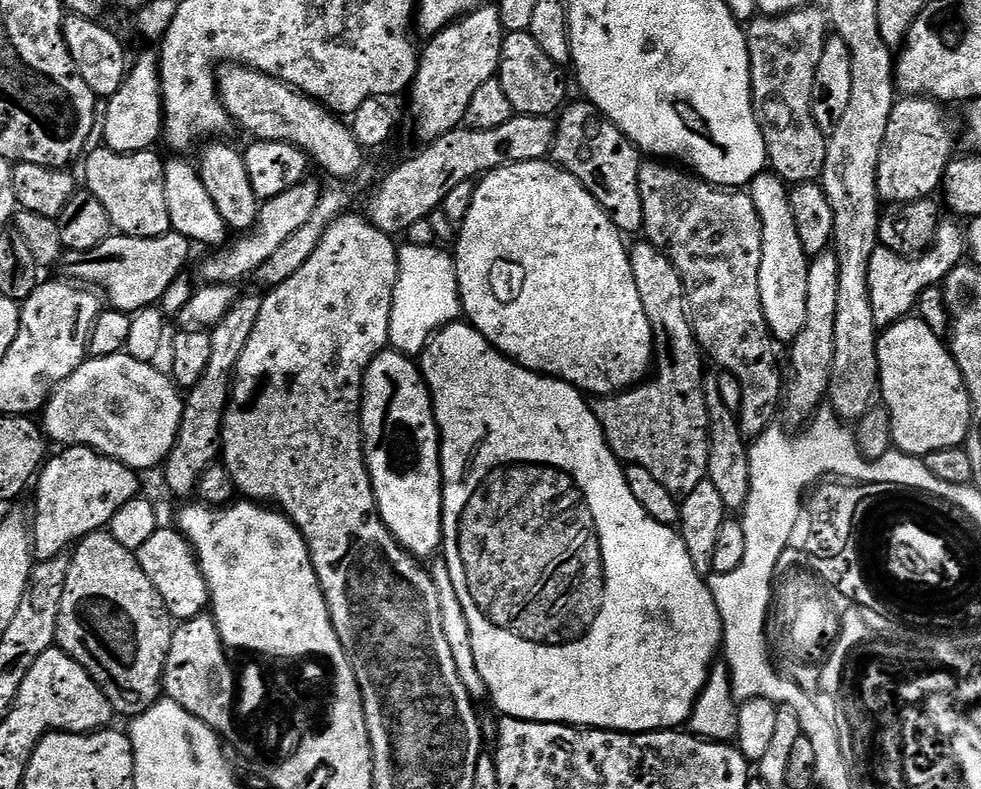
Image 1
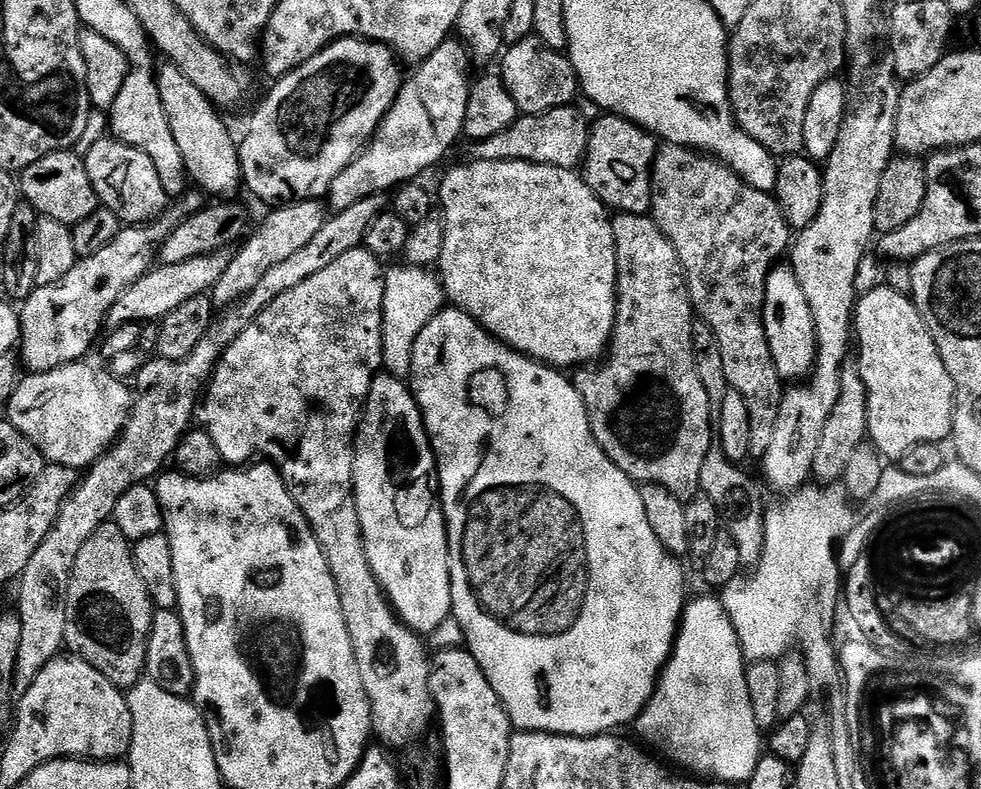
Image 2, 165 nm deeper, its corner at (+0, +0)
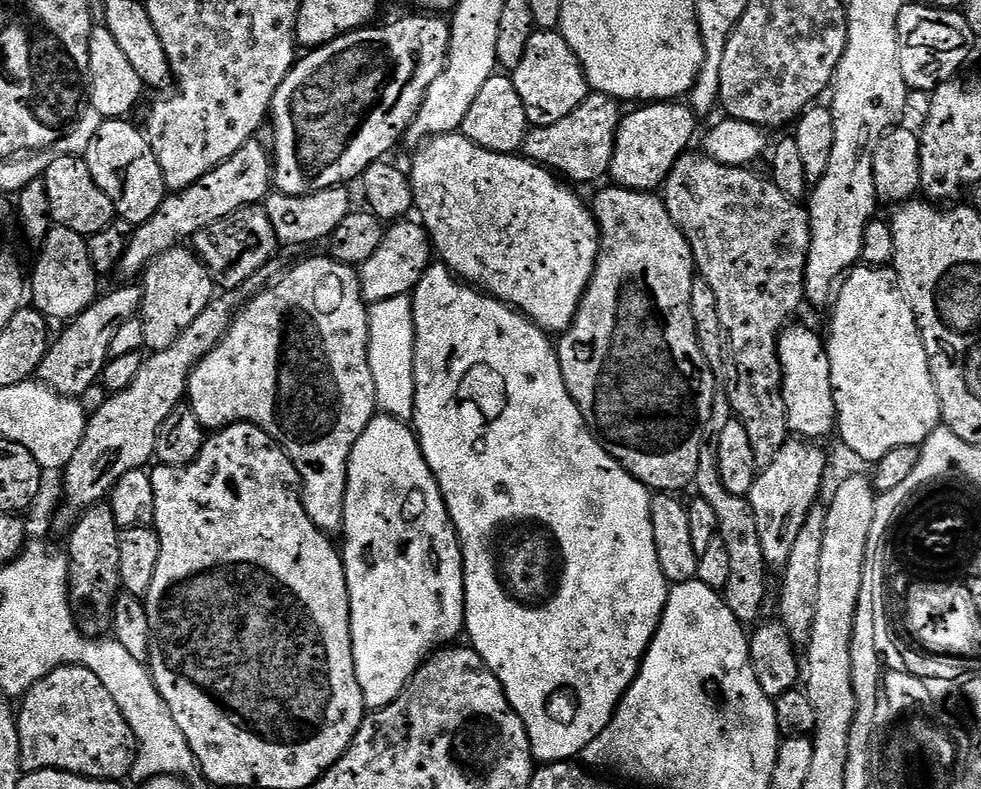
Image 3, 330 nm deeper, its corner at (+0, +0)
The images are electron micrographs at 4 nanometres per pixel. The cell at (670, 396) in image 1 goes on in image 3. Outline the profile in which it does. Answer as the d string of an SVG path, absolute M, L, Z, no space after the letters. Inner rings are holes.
M619 186L604 188L593 200L590 207L597 224L600 225L600 259L596 261L596 269L588 289L576 311L574 322L567 332L559 337L555 345L556 357L562 370L562 378L566 382L566 390L570 398L580 408L581 414L594 429L597 437L606 445L608 453L635 478L641 480L649 490L656 494L680 494L683 488L691 489L696 483L698 462L702 454L702 442L706 439L708 423L712 417L712 408L716 405L716 376L714 366L706 358L696 333L696 322L692 313L692 286L698 276L696 259L692 257L692 247L684 232L670 216L663 199L656 192L639 192Z

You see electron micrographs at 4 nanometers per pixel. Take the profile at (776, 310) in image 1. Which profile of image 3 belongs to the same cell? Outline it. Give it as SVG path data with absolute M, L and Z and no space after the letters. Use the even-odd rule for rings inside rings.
M793 323L779 335L778 353L781 362L781 394L788 410L788 427L797 437L819 441L837 431L836 403L830 382L830 358L825 341L812 328Z

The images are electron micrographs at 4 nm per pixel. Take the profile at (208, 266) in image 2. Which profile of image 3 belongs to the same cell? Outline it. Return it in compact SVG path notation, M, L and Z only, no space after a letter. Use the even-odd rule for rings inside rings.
M128 282L125 288L106 291L97 298L83 313L67 326L68 329L60 337L53 339L48 345L48 353L42 358L39 379L61 396L80 398L91 393L93 386L101 379L104 365L110 359L110 341L125 322L137 319L144 297L143 287Z

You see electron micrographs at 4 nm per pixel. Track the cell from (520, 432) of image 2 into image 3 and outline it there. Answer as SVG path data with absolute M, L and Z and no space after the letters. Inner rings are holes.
M442 262L433 263L426 270L426 274L422 274L418 286L410 295L412 297L412 313L414 314L414 334L416 335L416 341L414 342L414 378L416 379L414 431L420 438L422 454L426 458L430 470L436 475L436 480L440 483L440 493L444 496L452 524L456 528L456 533L460 536L460 544L464 548L464 626L466 636L472 639L469 640L471 648L479 654L482 662L486 662L486 666L492 671L494 678L498 678L498 682L502 686L510 706L518 714L518 718L522 718L522 726L526 726L526 734L532 747L533 757L544 764L571 761L573 758L579 757L583 753L584 748L590 746L590 742L594 742L594 738L598 738L598 734L602 734L602 730L606 730L606 726L612 721L612 715L616 712L621 698L627 694L628 687L634 682L634 678L640 672L640 663L644 661L644 655L647 654L650 642L658 630L660 619L664 617L664 607L668 601L670 585L668 579L662 574L662 566L658 562L658 550L654 546L654 526L652 525L653 493L641 480L635 480L608 453L607 447L601 443L595 431L593 431L588 421L581 414L580 408L574 402L574 398L570 398L570 394L566 390L566 382L562 378L562 370L556 357L553 341L548 341L551 340L549 333L539 328L524 313L511 308L509 304L504 304L502 301L494 299L479 287L465 283Z

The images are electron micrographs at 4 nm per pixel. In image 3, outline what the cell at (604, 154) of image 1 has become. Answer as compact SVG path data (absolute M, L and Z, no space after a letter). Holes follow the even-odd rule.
M648 102L625 115L616 135L611 179L619 187L656 192L667 180L670 170L681 155L689 151L688 143L696 136L698 117L684 102Z

